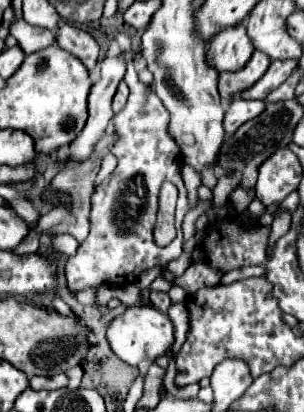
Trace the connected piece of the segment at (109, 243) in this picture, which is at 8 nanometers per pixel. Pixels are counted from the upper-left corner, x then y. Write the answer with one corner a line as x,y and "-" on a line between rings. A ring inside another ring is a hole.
128,59
128,69
124,75
126,85
130,87
130,97
126,107
112,119
120,139
112,147
112,155
118,159
118,167
108,179
104,179
92,193
94,207
90,211
90,235
84,243
78,245
76,255
66,261
66,279
70,291
78,293
84,287
100,285
128,285
138,279
144,269
160,267
182,253
182,221
188,213
188,195
184,181
180,177
180,147
168,135
168,109
152,87
140,83
132,59
-
162,181
174,183
178,189
178,200
175,212
176,237
166,247
154,243
154,223
158,213
158,191
-
112,209
120,209
114,211

